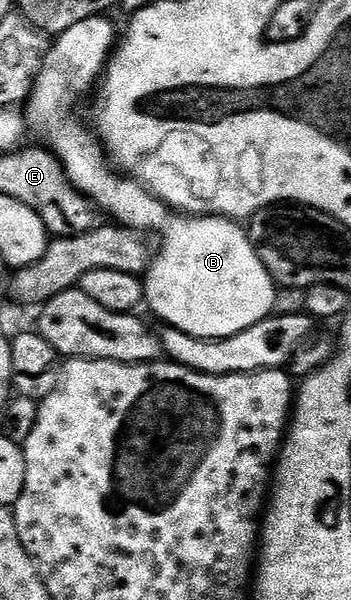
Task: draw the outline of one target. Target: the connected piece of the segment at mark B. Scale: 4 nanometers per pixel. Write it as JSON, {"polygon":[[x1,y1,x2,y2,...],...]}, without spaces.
{"polygon":[[105,16,88,18,75,24,75,28,67,28,67,32,56,35,55,41,50,45,47,56,43,60,43,68,35,80,33,90,27,95,27,105,24,107,26,110,23,110,24,117,32,133,34,130,35,133,49,138,48,145,61,161,61,167,65,169,65,176,69,179,69,183,85,195,102,215,110,214,113,217,110,219,114,223,126,226,129,230,138,230,142,235,157,234,158,240,161,241,161,251,158,254,156,251,152,255,149,269,143,275,143,281,145,302,162,318,162,323,165,326,174,326,176,330,182,330,196,338,235,336,251,328,251,324,259,324,259,320,273,314,273,305,278,291,273,277,269,275,267,268,259,260,255,248,249,243,248,233,242,227,240,230,237,227,240,225,231,218,190,216,171,210,140,182,114,172,104,145,94,135,93,139,77,123,77,118,73,115,73,105,96,82,98,85,115,49,113,26,107,19,108,17]]}

